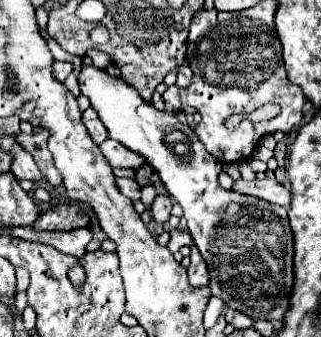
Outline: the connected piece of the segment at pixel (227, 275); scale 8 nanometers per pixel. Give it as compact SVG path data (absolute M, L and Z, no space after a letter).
M89 65L89 67L81 67L79 89L85 97L89 97L93 109L99 113L103 125L109 131L109 137L123 143L127 149L143 155L157 169L167 193L183 207L187 229L209 269L211 293L223 299L227 307L249 315L253 321L259 319L283 321L293 291L293 233L289 227L287 209L261 201L257 197L223 189L219 185L221 163L211 153L207 153L207 149L197 139L195 131L183 125L181 121L177 121L173 113L157 111L151 103L147 103L141 95L137 95L137 91L129 87L123 79L111 77L109 73Z

